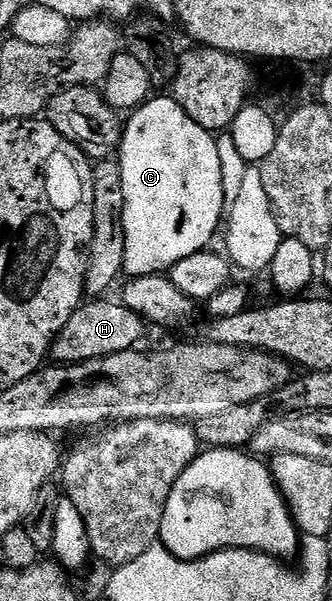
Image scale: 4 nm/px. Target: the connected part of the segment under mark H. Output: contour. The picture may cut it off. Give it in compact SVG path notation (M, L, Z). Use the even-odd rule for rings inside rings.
M91 298L79 305L79 309L65 322L65 326L51 343L49 356L56 365L84 364L109 354L132 351L143 336L145 322L133 310L121 302L115 304L111 298ZM55 359L55 360L54 360Z

